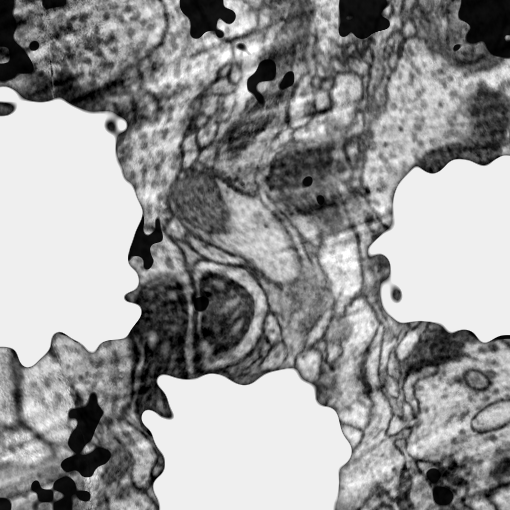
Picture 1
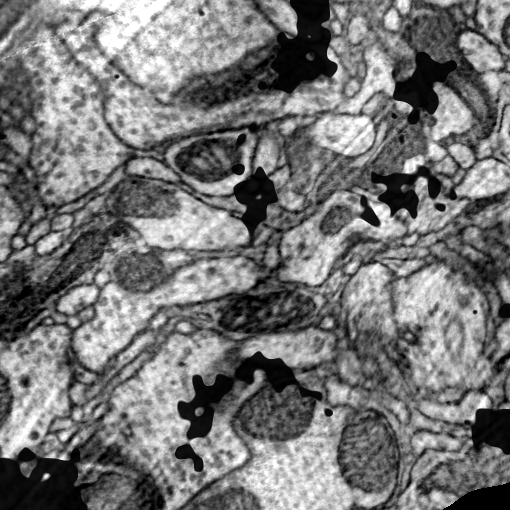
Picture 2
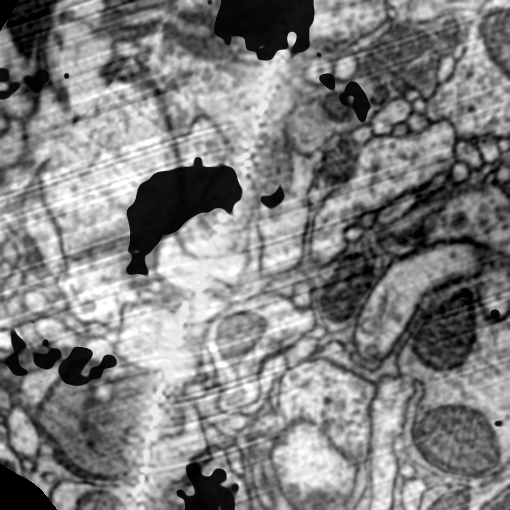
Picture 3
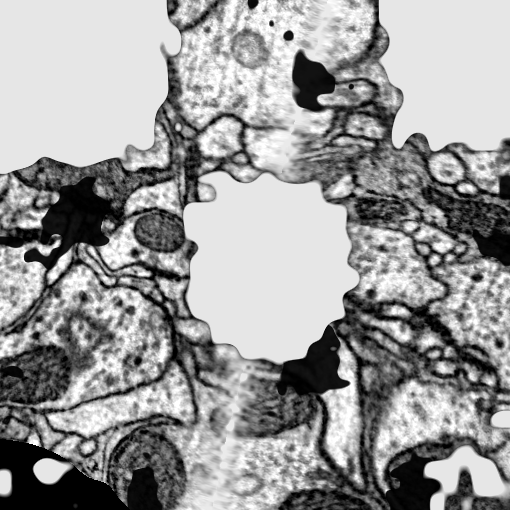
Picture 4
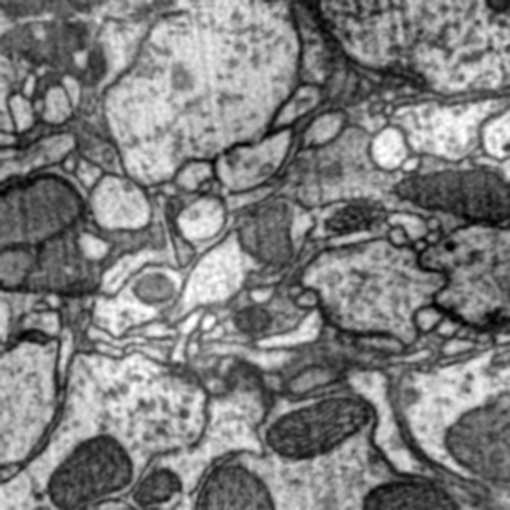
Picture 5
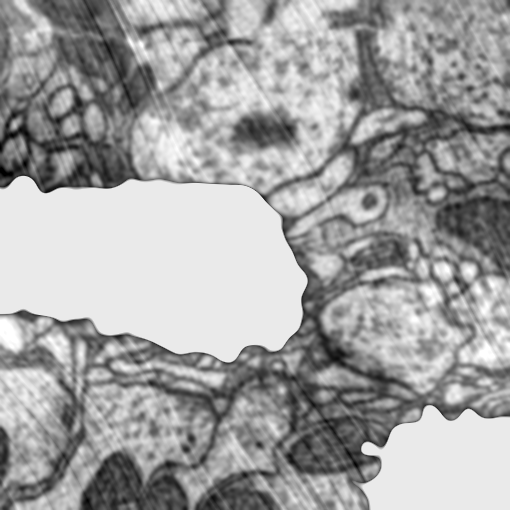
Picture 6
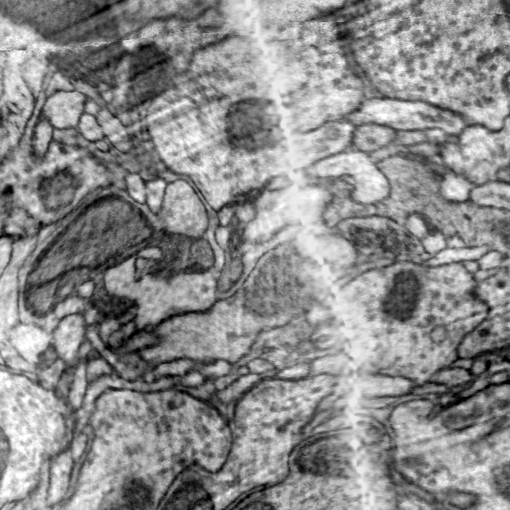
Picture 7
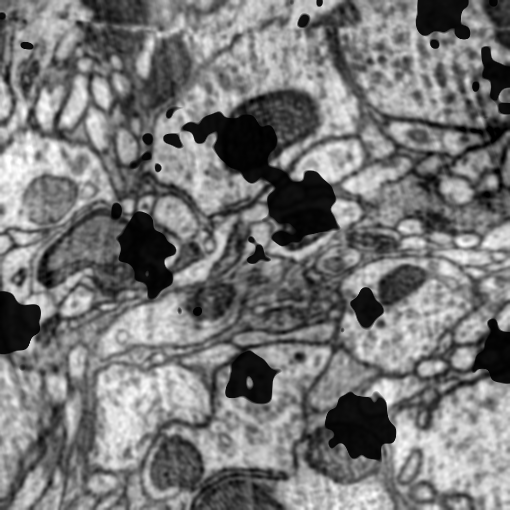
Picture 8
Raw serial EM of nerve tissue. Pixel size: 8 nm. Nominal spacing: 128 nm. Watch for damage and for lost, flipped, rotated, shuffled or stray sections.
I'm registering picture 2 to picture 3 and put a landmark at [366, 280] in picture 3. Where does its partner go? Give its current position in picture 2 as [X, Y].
[244, 324]

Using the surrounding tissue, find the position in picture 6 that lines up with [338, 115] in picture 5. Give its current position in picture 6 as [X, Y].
[382, 146]

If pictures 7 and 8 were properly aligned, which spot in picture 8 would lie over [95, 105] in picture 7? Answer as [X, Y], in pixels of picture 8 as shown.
[101, 93]

